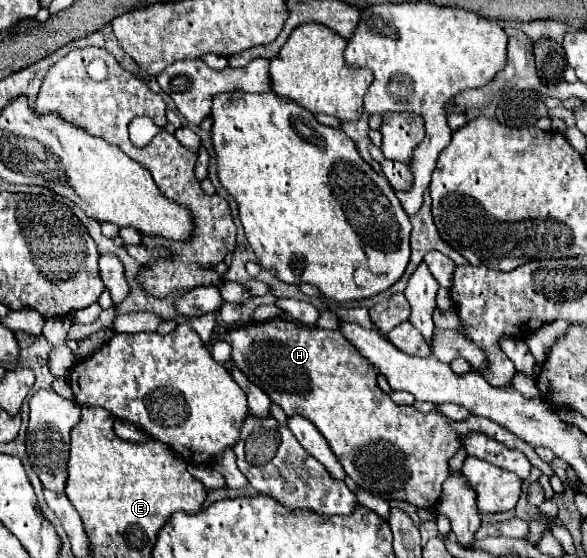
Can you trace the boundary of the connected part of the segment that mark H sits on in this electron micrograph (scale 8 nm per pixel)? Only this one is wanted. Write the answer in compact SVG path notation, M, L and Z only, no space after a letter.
M272 318L266 322L250 322L246 326L234 328L226 334L220 334L218 340L224 340L232 346L232 360L234 364L244 372L244 376L260 386L274 404L278 404L288 418L302 416L310 420L316 430L326 438L332 452L344 466L346 474L366 492L380 496L384 500L404 500L416 508L432 508L436 506L442 484L448 478L448 460L458 452L460 440L456 434L464 434L464 430L480 430L504 446L516 448L530 458L530 464L540 468L544 476L552 478L554 470L550 464L538 458L534 448L520 440L516 434L508 432L504 426L480 418L470 416L464 422L452 422L436 412L422 414L414 406L400 406L392 402L388 394L384 394L376 384L376 372L368 362L360 358L360 354L352 354L352 346L344 342L344 336L338 330L318 330L318 328L306 328L296 326L294 322L286 322L282 318Z

